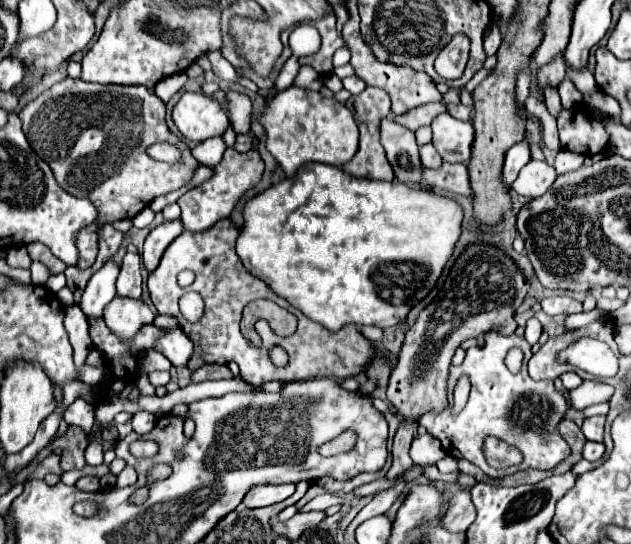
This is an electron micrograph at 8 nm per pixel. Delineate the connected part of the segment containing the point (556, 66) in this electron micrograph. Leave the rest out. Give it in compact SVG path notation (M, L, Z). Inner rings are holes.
M562 54L556 56L556 60L548 66L544 66L538 74L538 100L544 102L544 90L554 88L558 90L560 82L566 78L566 64L562 60Z

